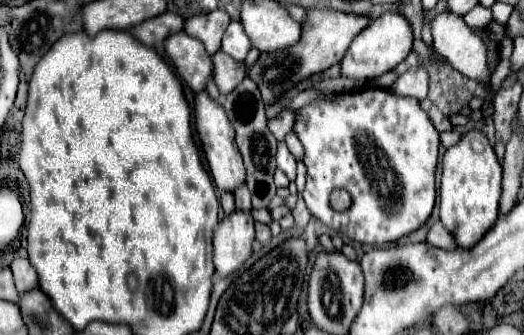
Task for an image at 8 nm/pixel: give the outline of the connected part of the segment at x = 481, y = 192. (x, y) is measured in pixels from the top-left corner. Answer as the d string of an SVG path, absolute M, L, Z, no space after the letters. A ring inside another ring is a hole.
M482 131L466 133L458 145L446 149L442 159L440 181L440 221L452 233L458 249L470 249L490 231L498 219L498 203L502 193L502 167L492 145Z

